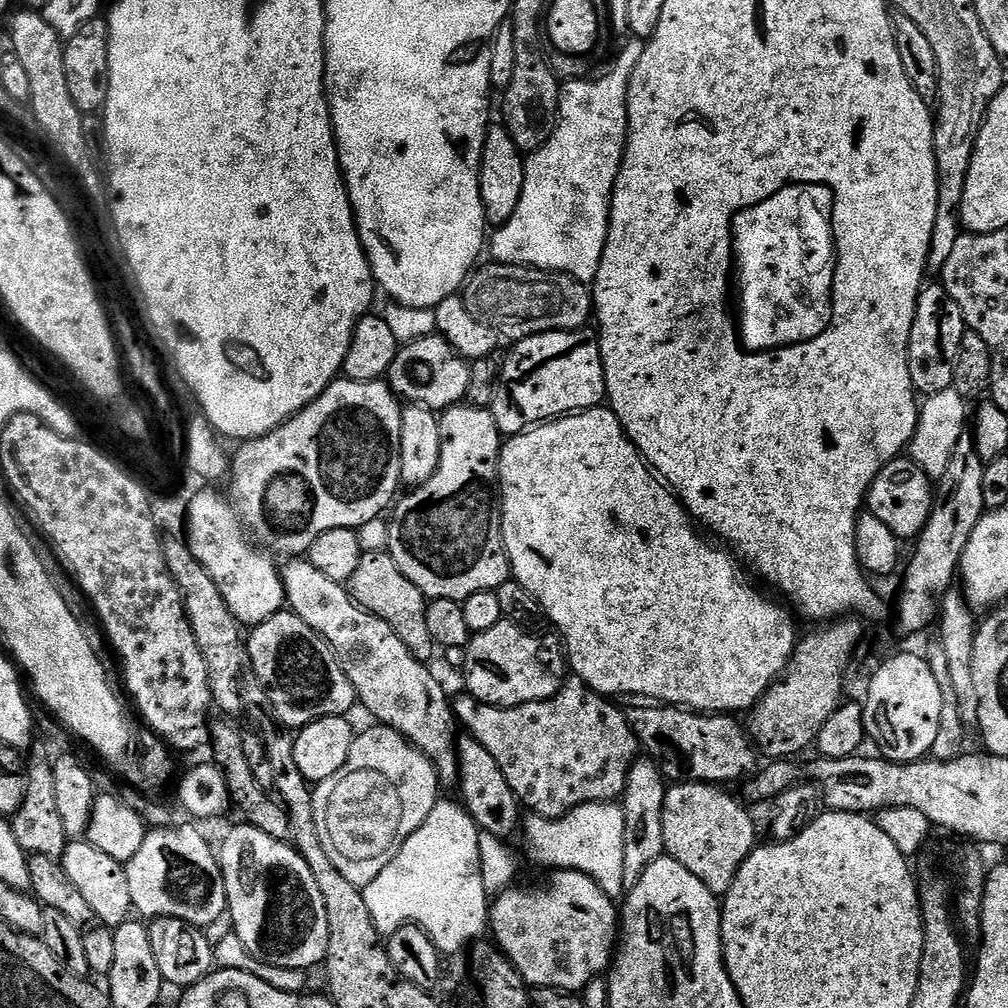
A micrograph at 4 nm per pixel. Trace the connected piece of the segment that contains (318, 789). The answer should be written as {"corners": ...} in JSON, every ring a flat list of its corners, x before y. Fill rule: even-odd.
{"corners":[[372,726,364,733,357,735,350,746,350,758,346,758,346,766,326,778,321,784,315,785,312,801,314,802,314,822,318,826,318,838,322,841,322,850,326,850,330,862,338,866,342,878,346,882,354,882,363,890,402,850,406,838,430,818,430,810,434,810,436,801,441,799,442,789,440,775,432,760,426,754,422,754,420,748,416,748,393,728]]}

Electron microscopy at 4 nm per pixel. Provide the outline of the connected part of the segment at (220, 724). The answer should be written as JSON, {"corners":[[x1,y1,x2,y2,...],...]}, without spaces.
{"corners":[[213,719,211,721,210,749,212,748,212,756,210,756,210,760,224,775,231,803,244,815,243,823,262,830,262,834,270,834,270,838,278,838,285,842,291,841,292,831,287,810,284,809,283,804,273,799,269,789,263,788,254,778,254,770,251,769,250,761,246,758,243,749,244,732,236,729,232,724,227,724,227,722,232,722,224,720]]}

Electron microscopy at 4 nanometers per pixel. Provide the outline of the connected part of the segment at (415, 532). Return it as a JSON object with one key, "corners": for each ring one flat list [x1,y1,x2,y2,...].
{"corners":[[464,402,447,409,440,416,442,454,438,470,418,488,401,495,391,509,386,551,398,562,398,570,422,590,425,598,450,598,463,602,470,594,495,592,510,579,508,552,504,548,504,531,500,528,498,500,494,493,500,482,502,433,488,408,473,408]]}

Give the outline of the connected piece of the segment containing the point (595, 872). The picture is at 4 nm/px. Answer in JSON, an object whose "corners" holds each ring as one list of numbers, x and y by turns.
{"corners":[[609,802,607,804,583,804,574,810,570,810,565,816,561,816,558,820,547,820,542,816,529,815,522,824,522,836,528,839,528,848,532,851,532,856,540,864,549,864,552,870,567,870,569,872,581,872,590,878,594,878,594,882,598,882,598,886,602,886,602,890,606,890,606,894,611,900,619,901,625,895,626,889,624,879,622,878,622,834,624,833,624,810,619,803]]}

